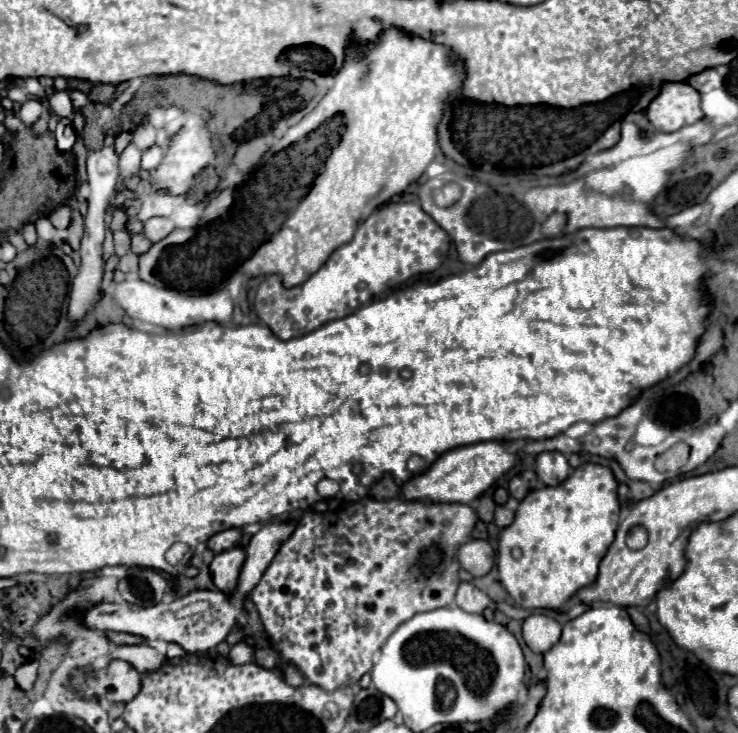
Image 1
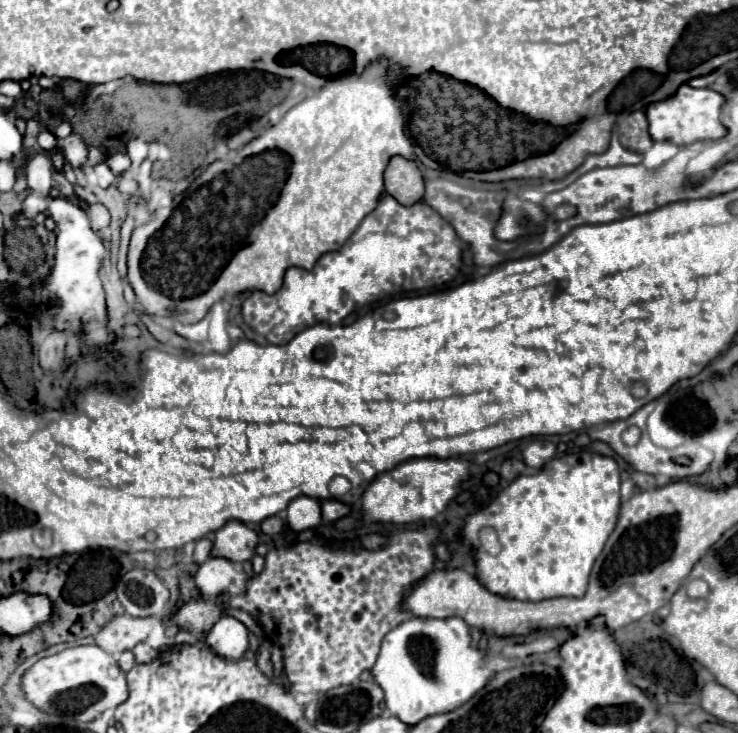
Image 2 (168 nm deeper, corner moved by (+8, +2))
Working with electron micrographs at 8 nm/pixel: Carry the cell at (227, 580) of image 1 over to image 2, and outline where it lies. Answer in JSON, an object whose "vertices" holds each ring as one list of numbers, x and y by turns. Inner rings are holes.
{"vertices":[[228,521,214,535,212,557,224,557,234,563,248,561,254,555,258,535,240,521]]}

